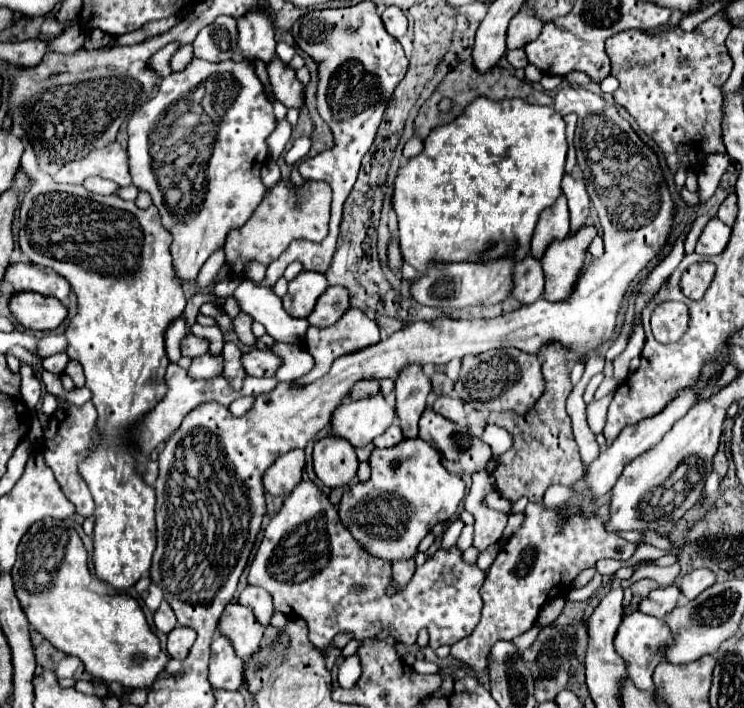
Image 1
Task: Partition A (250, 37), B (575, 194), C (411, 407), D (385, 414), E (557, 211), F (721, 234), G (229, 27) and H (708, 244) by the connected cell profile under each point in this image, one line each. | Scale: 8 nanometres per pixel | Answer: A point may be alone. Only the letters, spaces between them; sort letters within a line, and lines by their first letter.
A
B
C
D
E
F H
G

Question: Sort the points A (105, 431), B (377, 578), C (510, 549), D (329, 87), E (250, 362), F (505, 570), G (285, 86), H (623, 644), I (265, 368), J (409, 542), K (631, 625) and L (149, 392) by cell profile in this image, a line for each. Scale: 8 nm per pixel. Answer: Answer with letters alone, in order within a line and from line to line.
A L
B
C F
D
E I
G
H K
J

